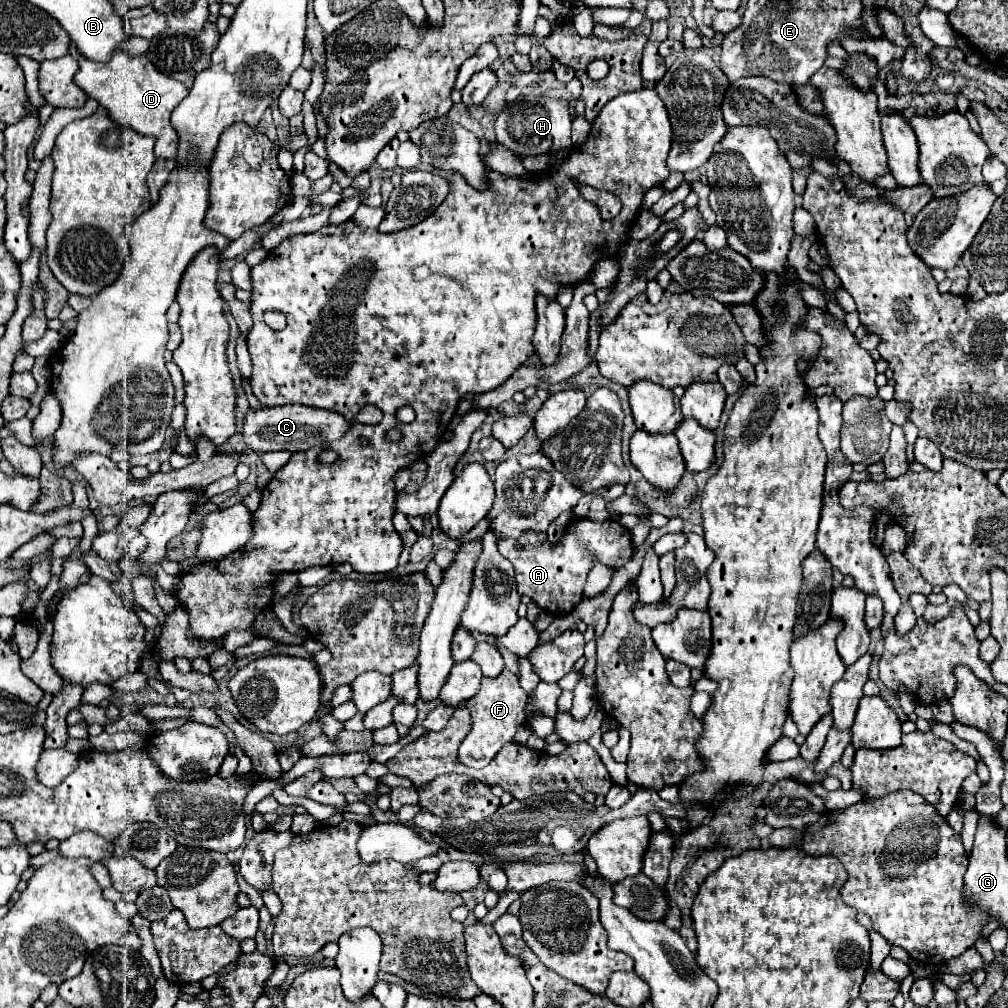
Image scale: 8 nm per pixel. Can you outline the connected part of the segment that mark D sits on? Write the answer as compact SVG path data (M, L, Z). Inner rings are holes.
M71 44L69 54L79 62L79 72L75 74L75 84L95 98L113 120L127 124L139 134L155 136L155 158L169 160L177 158L179 152L179 132L171 126L171 112L175 106L189 94L183 82L173 80L171 76L159 72L147 56L129 58L123 50L115 50L109 62L93 62L77 54L75 44Z

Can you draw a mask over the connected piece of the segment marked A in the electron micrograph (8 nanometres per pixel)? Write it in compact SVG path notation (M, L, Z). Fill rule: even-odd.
M587 518L573 520L567 534L563 534L561 540L555 544L549 542L547 534L535 534L527 530L527 534L521 534L519 540L499 538L497 548L507 560L511 560L515 568L519 594L529 596L537 606L553 616L569 612L573 604L581 602L581 590L595 560L615 570L625 564L625 558L633 556L631 532L627 528L623 528L615 520L591 522ZM517 544L521 544L523 550L517 550Z

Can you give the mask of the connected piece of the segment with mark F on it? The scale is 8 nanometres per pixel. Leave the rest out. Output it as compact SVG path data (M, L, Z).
M507 668L497 678L483 678L479 692L467 700L467 708L473 718L473 728L459 746L459 762L469 768L485 768L505 742L511 742L517 728L525 722L527 694L519 684L519 678Z

